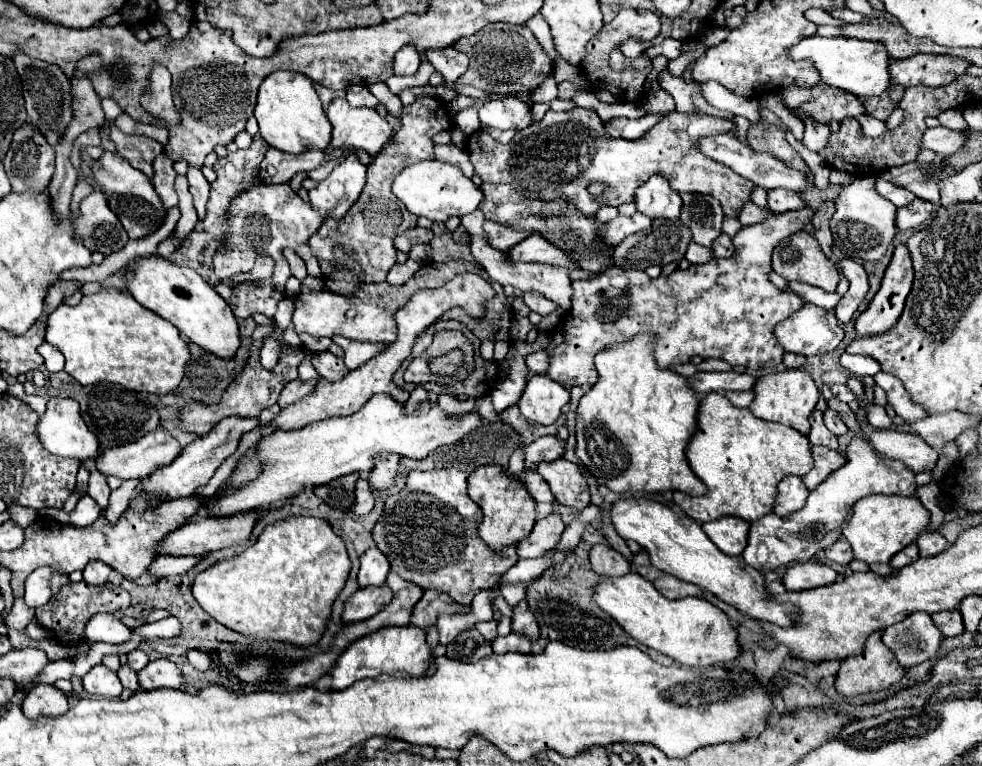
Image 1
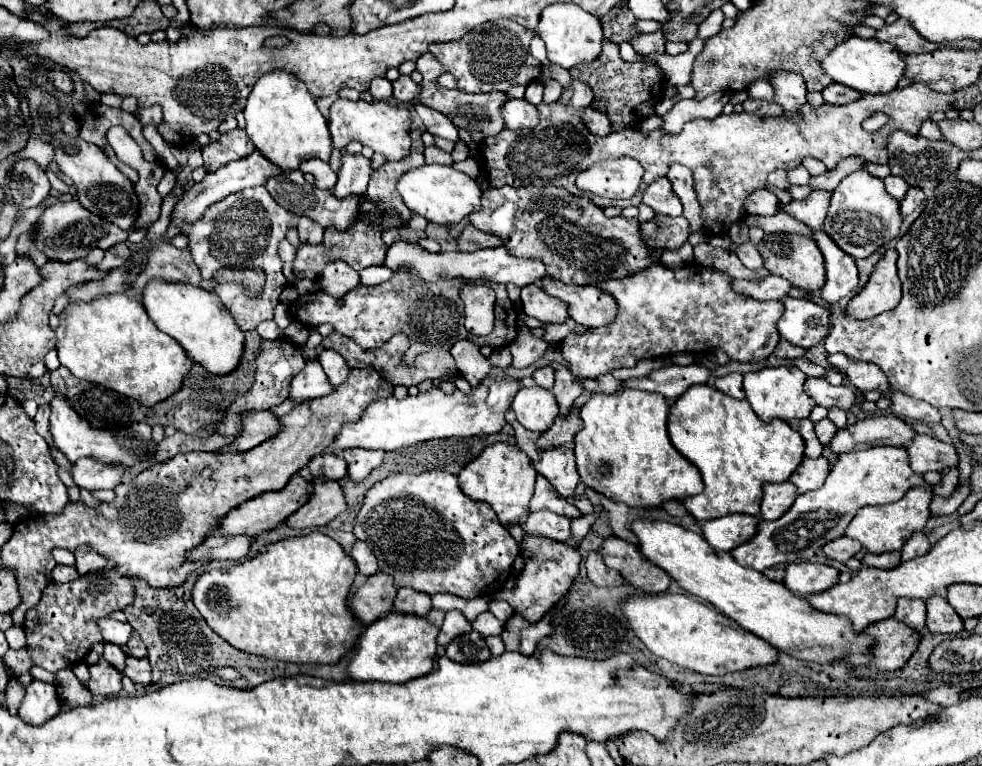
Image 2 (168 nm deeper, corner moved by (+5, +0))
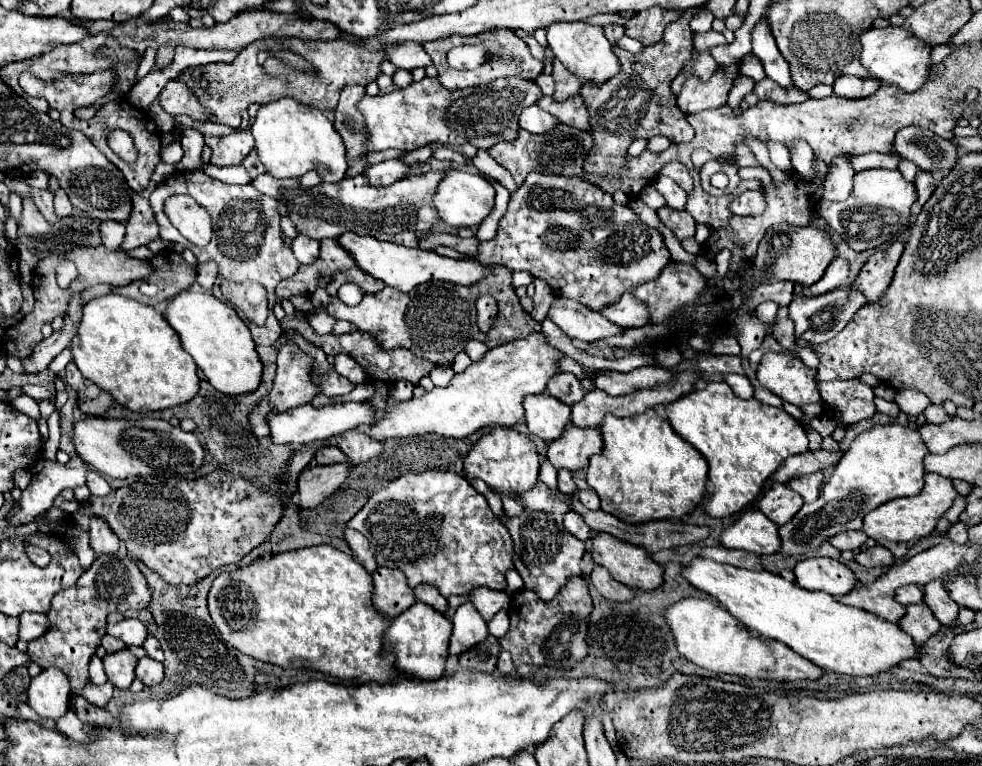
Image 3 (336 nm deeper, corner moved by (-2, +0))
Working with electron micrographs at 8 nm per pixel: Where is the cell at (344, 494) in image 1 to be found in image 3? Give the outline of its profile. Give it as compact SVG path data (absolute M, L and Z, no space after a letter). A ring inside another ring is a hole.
M327 446L315 452L315 460L317 464L341 464L347 462L347 456L343 456L343 452L337 446Z

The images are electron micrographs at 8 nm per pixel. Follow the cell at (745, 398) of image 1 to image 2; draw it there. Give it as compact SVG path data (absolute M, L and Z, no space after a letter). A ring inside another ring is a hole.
M726 374L726 376L718 378L718 380L714 382L714 386L716 386L720 392L724 392L724 394L728 394L728 396L732 396L732 398L738 398L738 400L744 398L742 374Z

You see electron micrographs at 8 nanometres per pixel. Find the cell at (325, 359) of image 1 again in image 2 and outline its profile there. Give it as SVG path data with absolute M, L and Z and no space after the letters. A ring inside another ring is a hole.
M324 350L324 352L318 354L318 362L322 364L322 368L324 368L330 384L334 384L334 386L342 384L348 378L348 374L350 374L350 368L348 368L346 360L338 352Z

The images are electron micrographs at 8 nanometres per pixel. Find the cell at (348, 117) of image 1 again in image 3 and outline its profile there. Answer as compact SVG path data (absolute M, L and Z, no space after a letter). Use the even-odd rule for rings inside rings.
M425 76L421 82L413 82L411 86L403 90L393 90L389 94L379 94L379 96L365 96L357 104L357 108L365 116L365 124L367 124L367 144L365 146L369 152L387 150L387 148L411 152L431 142L441 142L441 144L451 144L451 146L461 146L469 142L475 148L491 148L497 142L513 140L517 136L517 130L519 130L517 120L519 120L521 108L535 104L537 98L541 96L543 94L535 82L523 80L519 76L495 80L489 86L475 86L467 90L455 90L455 92L449 92L447 88L443 88L437 78Z

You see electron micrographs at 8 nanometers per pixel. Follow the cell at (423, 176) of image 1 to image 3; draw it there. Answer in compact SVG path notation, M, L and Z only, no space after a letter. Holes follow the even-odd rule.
M447 170L445 176L441 178L439 186L435 188L433 194L433 206L439 212L439 218L443 222L447 222L449 226L479 226L483 222L483 218L487 218L487 214L493 208L493 198L495 198L495 190L493 186L483 178L483 176L475 176L463 170Z

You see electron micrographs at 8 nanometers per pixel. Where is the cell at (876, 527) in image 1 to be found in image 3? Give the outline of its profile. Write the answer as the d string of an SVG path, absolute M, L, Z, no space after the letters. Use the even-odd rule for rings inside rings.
M925 474L925 486L923 486L921 494L911 496L911 498L891 500L891 502L875 508L875 512L869 512L865 516L863 532L875 540L917 542L935 530L937 518L949 510L949 506L953 504L955 498L957 498L957 492L949 478L943 478L939 474Z

